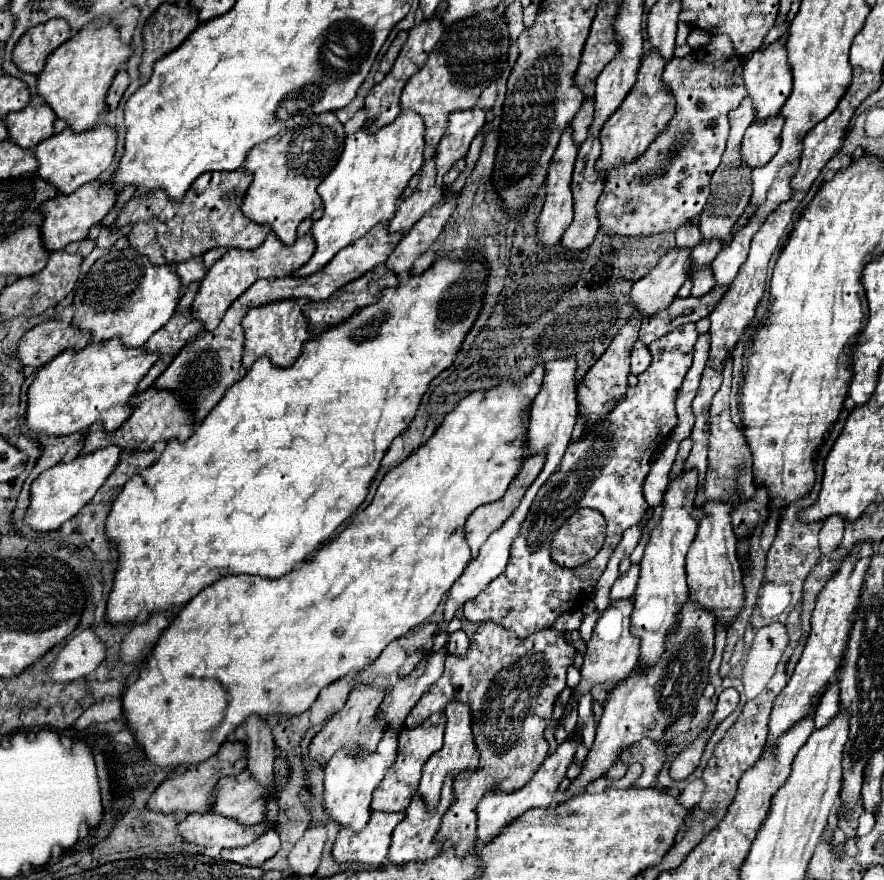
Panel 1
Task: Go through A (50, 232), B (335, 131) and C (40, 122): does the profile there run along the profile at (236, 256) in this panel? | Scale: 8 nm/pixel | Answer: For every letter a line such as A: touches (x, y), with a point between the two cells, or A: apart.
A: apart
B: touches (282, 241)
C: apart

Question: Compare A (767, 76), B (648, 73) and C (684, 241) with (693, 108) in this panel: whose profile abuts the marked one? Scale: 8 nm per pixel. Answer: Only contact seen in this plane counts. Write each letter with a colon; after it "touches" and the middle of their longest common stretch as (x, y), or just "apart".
A: touches (743, 77)
B: touches (662, 128)
C: touches (683, 223)

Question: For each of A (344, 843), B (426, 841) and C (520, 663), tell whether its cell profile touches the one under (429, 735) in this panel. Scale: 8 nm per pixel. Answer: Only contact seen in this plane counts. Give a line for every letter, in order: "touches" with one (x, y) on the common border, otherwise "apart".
A: touches (389, 811)
B: touches (410, 800)
C: touches (424, 720)

